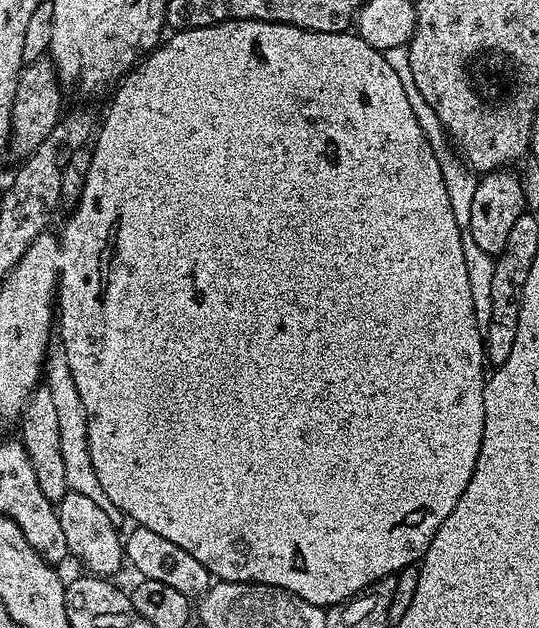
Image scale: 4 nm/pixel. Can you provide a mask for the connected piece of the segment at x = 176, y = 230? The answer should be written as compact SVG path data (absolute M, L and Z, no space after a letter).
M224 21L224 22L223 22L223 23L219 23L219 24L218 24L218 25L212 25L212 26L211 26L211 27L199 27L199 28L198 28L198 29L182 29L182 30L180 30L180 31L177 31L177 32L174 32L174 33L173 33L173 34L172 34L172 36L173 36L173 38L171 38L171 39L170 39L170 41L169 41L169 42L167 42L167 41L168 41L168 40L166 40L166 41L165 41L165 42L164 42L164 43L161 43L161 44L158 44L158 46L157 46L157 48L156 48L156 49L154 49L154 50L153 50L153 52L152 52L152 53L150 53L150 54L148 54L148 55L146 55L146 56L144 56L144 57L142 57L142 58L141 58L141 60L140 60L140 61L138 61L138 62L137 62L137 64L136 64L136 65L134 65L134 66L133 66L133 68L132 68L132 69L130 69L130 70L129 70L129 72L128 72L128 73L126 73L126 74L125 74L125 76L124 76L124 77L122 77L122 78L121 78L121 80L120 80L120 82L119 82L119 84L118 84L118 85L117 85L117 86L116 86L116 89L117 89L117 88L118 88L118 89L117 89L117 94L115 94L115 95L114 95L114 97L113 97L113 102L111 102L111 103L110 103L110 105L109 105L109 110L107 110L107 111L106 111L106 113L105 113L105 122L103 122L103 120L102 120L102 121L101 121L101 122L100 122L100 125L99 125L99 128L98 128L98 129L97 129L97 130L96 130L96 133L95 133L95 144L94 144L94 145L93 145L93 146L92 146L92 151L93 151L93 158L92 158L92 159L91 159L91 171L87 171L87 183L86 183L86 184L85 184L85 186L84 186L84 187L83 187L83 195L82 195L82 196L81 196L81 198L79 198L79 200L78 200L78 201L77 201L77 204L76 204L76 205L74 205L74 206L72 206L72 209L71 209L71 212L70 212L70 213L73 213L73 214L71 214L71 215L70 215L70 217L69 217L69 218L67 218L67 219L66 219L66 221L65 221L65 226L63 226L63 227L62 227L62 229L61 229L61 233L60 233L60 232L59 232L59 244L60 244L60 246L61 246L61 250L60 250L60 251L59 251L59 284L58 284L58 287L57 287L57 296L56 296L56 298L55 298L55 305L56 305L56 308L57 308L57 309L58 309L58 310L59 310L59 337L60 337L60 333L61 333L61 341L59 341L59 348L60 348L60 349L61 349L61 350L62 350L62 351L64 351L64 353L65 353L65 354L66 354L66 355L67 355L67 367L71 367L71 379L75 379L75 387L76 387L76 388L77 388L77 390L78 390L78 391L79 391L79 399L83 399L83 411L87 411L87 447L88 447L88 448L89 448L89 450L90 450L90 451L91 451L91 467L95 467L95 475L96 475L96 476L97 476L97 478L98 478L98 479L99 479L99 487L100 487L100 488L101 488L101 489L102 489L102 490L103 490L103 491L107 491L107 499L111 499L111 503L115 503L115 507L119 507L119 511L120 511L120 512L121 512L121 513L122 513L122 515L124 515L124 516L125 516L125 517L126 517L126 518L128 518L128 517L130 517L130 519L131 519L131 520L133 520L133 522L132 522L132 524L133 524L133 525L134 525L134 526L138 526L138 525L142 525L142 526L143 526L143 527L147 527L147 531L156 531L156 533L158 533L158 535L163 535L163 539L168 539L168 541L169 541L169 542L171 542L171 543L175 543L175 547L183 547L183 551L187 551L187 555L192 555L192 556L193 556L193 557L194 557L194 559L199 559L199 563L203 563L203 567L207 567L207 571L208 571L208 572L209 572L209 576L210 576L210 578L213 578L213 579L216 579L216 580L218 580L218 581L251 581L251 582L253 582L253 584L254 584L254 585L274 585L274 586L275 586L275 587L283 587L283 588L284 588L284 589L286 589L286 590L287 590L287 591L291 591L291 592L292 592L292 593L294 593L294 594L295 594L295 595L299 595L299 599L307 599L307 603L315 603L315 604L316 604L316 605L319 605L319 606L322 606L322 607L328 607L328 606L330 606L330 605L344 605L344 604L345 604L345 602L346 602L346 601L348 601L348 600L349 600L349 598L350 598L350 597L353 597L353 596L355 596L355 595L356 595L356 594L357 594L357 593L361 593L361 592L363 592L363 591L364 591L364 589L365 589L365 588L367 588L367 586L369 586L369 585L373 585L373 584L375 584L375 583L376 583L376 582L377 582L377 581L378 581L378 580L379 580L379 579L383 579L383 578L384 578L384 577L391 577L391 576L394 576L394 575L396 575L396 574L398 574L398 573L400 573L400 572L401 572L401 570L402 570L402 569L405 569L405 568L406 568L406 567L408 567L408 566L409 566L409 565L417 565L417 564L418 564L418 562L420 562L420 560L421 560L421 558L422 558L422 557L424 557L424 556L425 556L425 552L426 552L426 551L427 551L427 547L428 547L428 546L429 546L429 544L430 544L430 543L431 543L431 539L432 539L432 538L433 538L433 536L434 536L434 535L435 535L435 531L439 531L439 527L440 527L440 526L441 526L441 524L442 524L442 523L443 523L443 519L447 519L447 515L451 515L451 511L455 511L455 503L459 503L459 495L463 495L463 491L467 491L467 483L471 483L471 475L472 475L472 474L473 474L473 472L474 472L474 471L475 471L475 459L479 459L479 447L480 447L480 446L481 446L481 444L482 444L482 443L483 443L483 415L484 415L484 414L485 414L485 412L484 412L484 411L483 411L483 391L484 391L484 390L485 390L485 382L486 382L486 380L487 380L487 358L486 358L486 355L485 355L485 343L484 343L484 340L483 340L483 331L482 331L482 329L481 329L481 328L480 328L480 327L479 327L479 323L478 323L478 322L477 322L477 320L476 320L476 319L475 319L475 303L474 303L474 302L473 302L473 300L472 300L472 299L471 299L471 283L470 283L470 281L468 281L468 279L467 279L467 262L466 262L466 261L464 261L464 259L463 259L463 239L462 239L462 238L461 238L461 231L462 231L462 230L461 230L461 228L460 228L460 227L459 227L459 223L455 223L455 211L451 211L451 199L447 199L447 187L446 187L446 186L445 186L445 184L444 184L444 183L443 183L443 171L442 171L442 170L441 170L441 168L440 168L440 167L439 167L439 159L435 159L435 151L431 151L431 147L430 147L430 146L429 146L429 141L428 141L428 140L427 140L427 139L426 139L426 137L425 137L425 136L424 136L424 135L423 135L423 127L419 127L419 119L415 119L415 111L414 111L414 110L413 110L413 108L412 108L412 107L411 107L411 99L407 99L407 91L403 91L403 82L402 82L402 81L400 81L400 80L399 80L399 75L395 75L395 71L394 71L394 70L393 70L393 69L392 69L392 68L391 68L391 63L387 63L387 59L386 59L386 58L385 58L385 54L384 54L384 52L382 52L382 50L379 50L379 49L376 49L376 48L375 48L375 47L371 47L371 43L367 43L367 42L366 42L366 41L364 41L364 40L363 40L363 38L361 38L361 37L358 37L358 36L357 36L357 34L356 34L356 32L353 32L353 31L346 31L346 32L344 32L344 33L313 33L313 32L312 32L312 31L311 31L311 30L309 30L309 29L300 29L300 28L299 28L299 27L295 27L295 26L294 26L294 25L284 25L284 24L283 24L283 23L275 23L275 22L274 22L274 21Z

